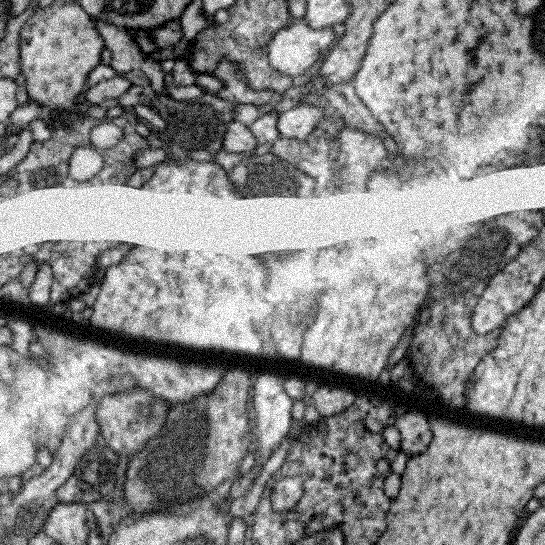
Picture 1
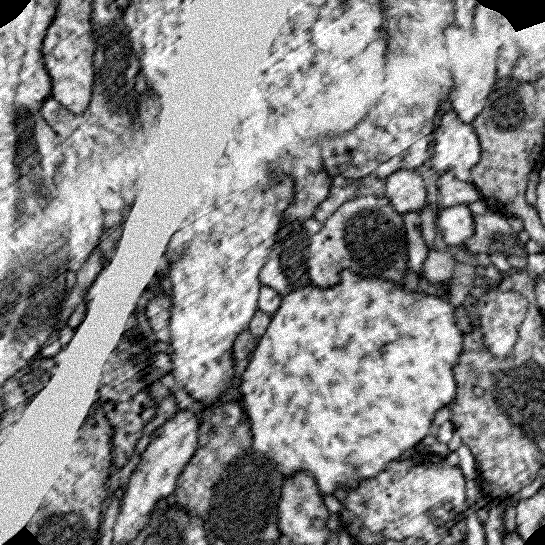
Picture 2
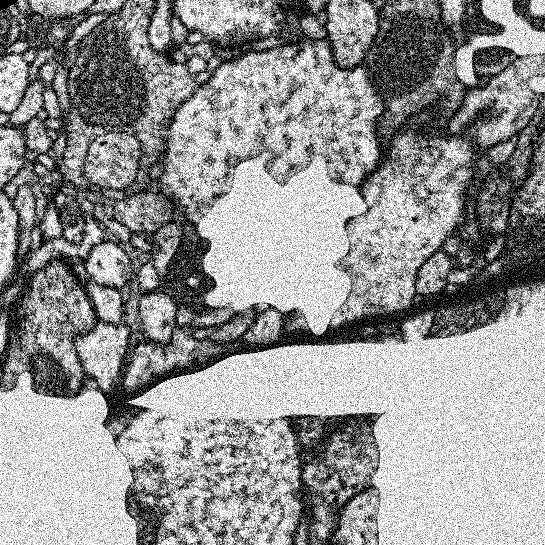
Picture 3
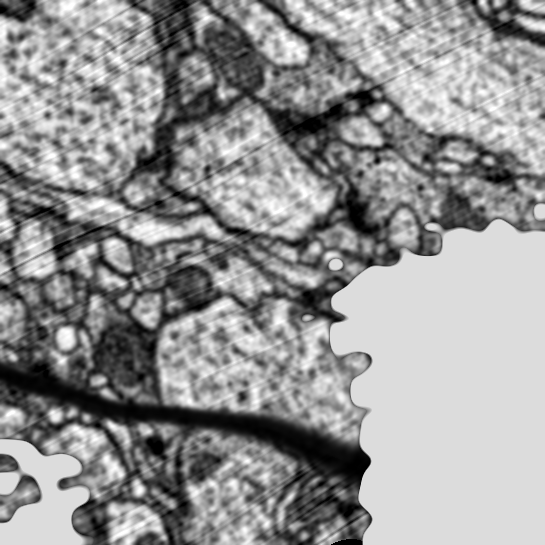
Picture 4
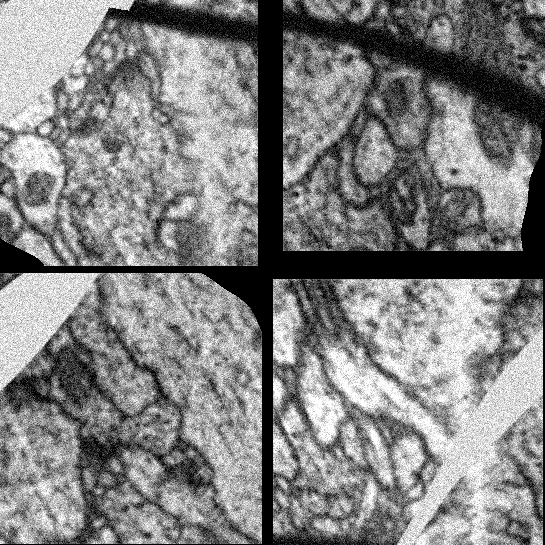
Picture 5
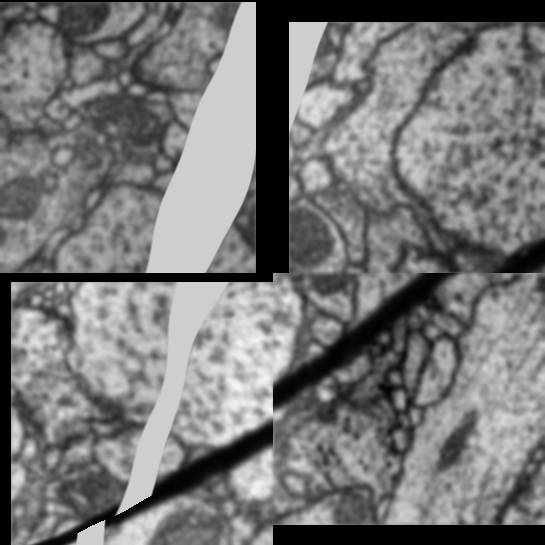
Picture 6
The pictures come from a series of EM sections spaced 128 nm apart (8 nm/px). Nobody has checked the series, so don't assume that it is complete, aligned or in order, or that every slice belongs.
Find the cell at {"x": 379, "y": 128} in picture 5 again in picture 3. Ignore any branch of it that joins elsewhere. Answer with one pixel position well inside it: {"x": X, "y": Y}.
{"x": 353, "y": 20}

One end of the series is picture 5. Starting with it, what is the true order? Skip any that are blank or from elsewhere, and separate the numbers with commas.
5, 4, 1, 6, 2, 3

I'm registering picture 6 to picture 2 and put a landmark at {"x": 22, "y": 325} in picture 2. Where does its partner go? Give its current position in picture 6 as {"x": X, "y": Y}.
{"x": 414, "y": 472}

